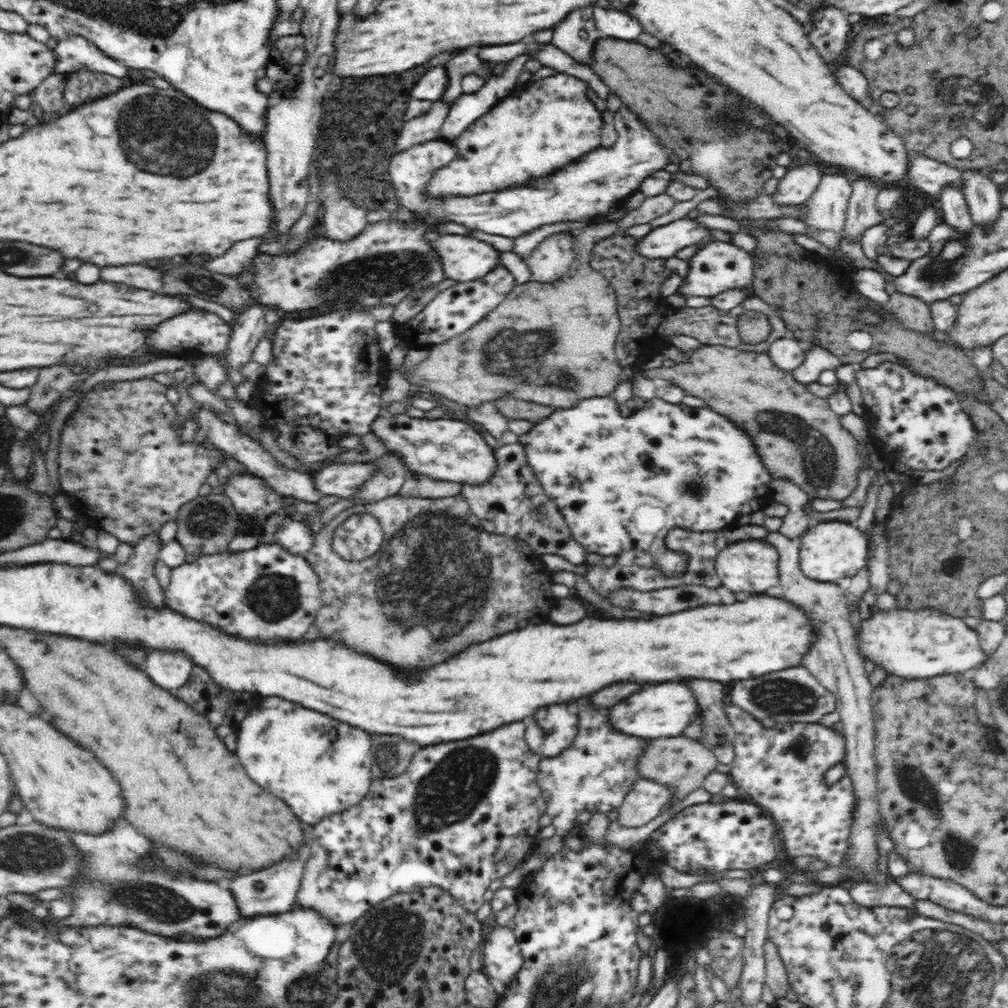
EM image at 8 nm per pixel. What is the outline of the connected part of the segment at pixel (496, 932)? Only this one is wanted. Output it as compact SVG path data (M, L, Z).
M494 927L487 935L482 950L483 973L508 986L516 979L522 964L524 964L524 955L520 951L514 931L508 927Z

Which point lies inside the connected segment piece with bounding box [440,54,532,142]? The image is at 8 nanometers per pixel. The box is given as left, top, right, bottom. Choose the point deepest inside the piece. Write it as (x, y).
(465, 110)

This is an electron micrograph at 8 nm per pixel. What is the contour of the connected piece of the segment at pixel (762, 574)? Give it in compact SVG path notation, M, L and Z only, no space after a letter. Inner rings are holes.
M760 540L736 542L720 552L716 560L716 568L718 568L718 576L722 578L722 584L732 592L762 594L778 584L778 550L768 542L760 542Z

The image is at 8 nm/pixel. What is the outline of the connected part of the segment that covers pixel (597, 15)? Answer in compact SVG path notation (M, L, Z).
M594 6L594 22L601 32L601 38L616 38L618 40L636 40L643 32L640 21L624 11L604 9Z

